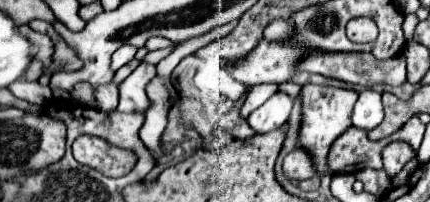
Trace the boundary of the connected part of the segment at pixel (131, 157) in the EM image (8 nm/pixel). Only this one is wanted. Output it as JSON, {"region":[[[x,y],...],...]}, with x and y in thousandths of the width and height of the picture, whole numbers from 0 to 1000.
{"region":[[[193,663],[170,703],[170,772],[179,802],[263,881],[295,861],[314,812],[314,762],[305,743],[286,743],[207,663]]]}

